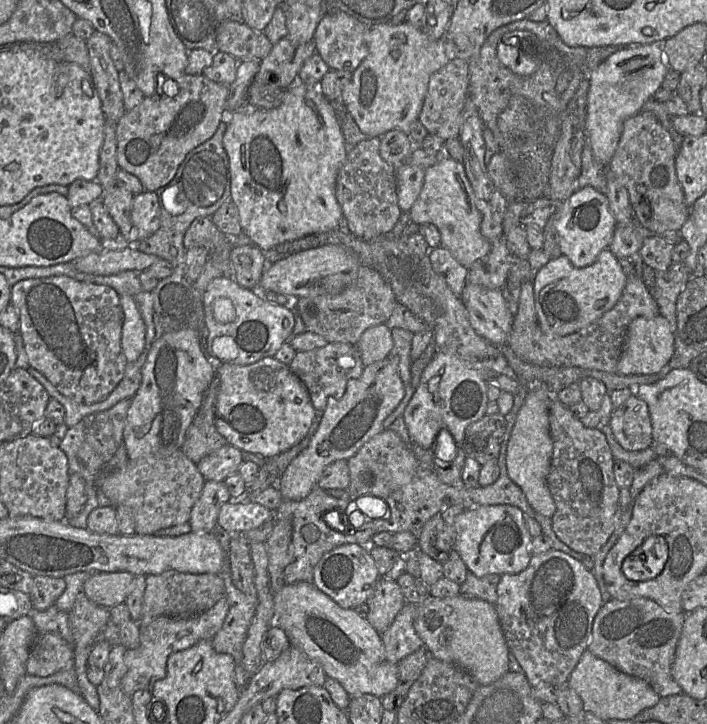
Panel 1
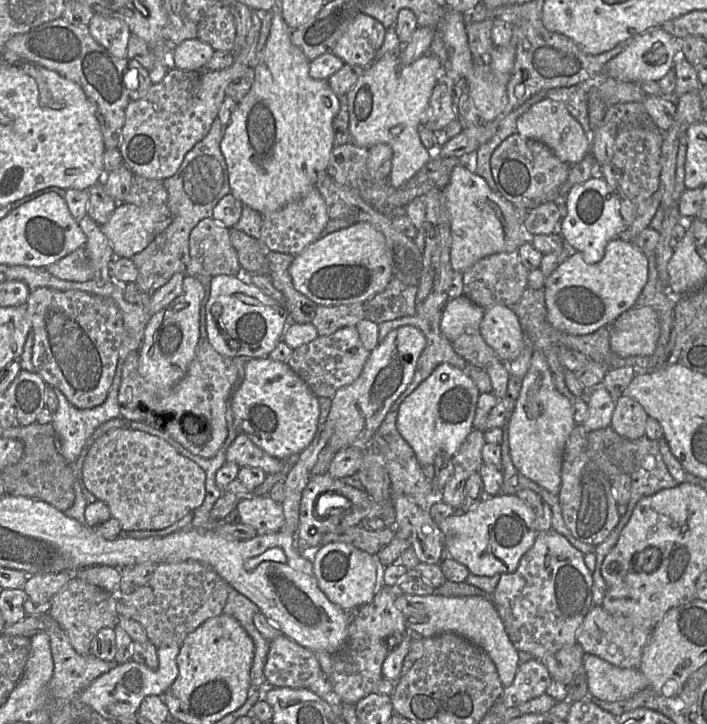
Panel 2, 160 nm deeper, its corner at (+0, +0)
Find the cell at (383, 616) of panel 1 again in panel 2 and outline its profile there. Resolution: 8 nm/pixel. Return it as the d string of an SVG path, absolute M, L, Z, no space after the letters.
M383 586L373 600L359 608L357 616L348 625L347 639L339 650L331 654L332 670L328 681L334 692L343 703L355 705L359 700L371 693L378 693L377 687L383 679L382 664L389 651L395 648L402 640L407 629L403 613L396 605L398 592L395 588Z

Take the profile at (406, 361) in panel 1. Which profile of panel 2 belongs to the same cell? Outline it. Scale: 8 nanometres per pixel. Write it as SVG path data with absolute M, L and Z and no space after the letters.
M442 311L429 318L422 318L415 315L378 324L379 343L385 339L390 331L406 325L418 328L426 338L426 346L417 361L411 383L392 404L392 408L395 411L399 410L402 402L430 376L438 365L448 363L462 370L467 368L466 361L454 351L451 342L442 334L440 330L441 316Z

